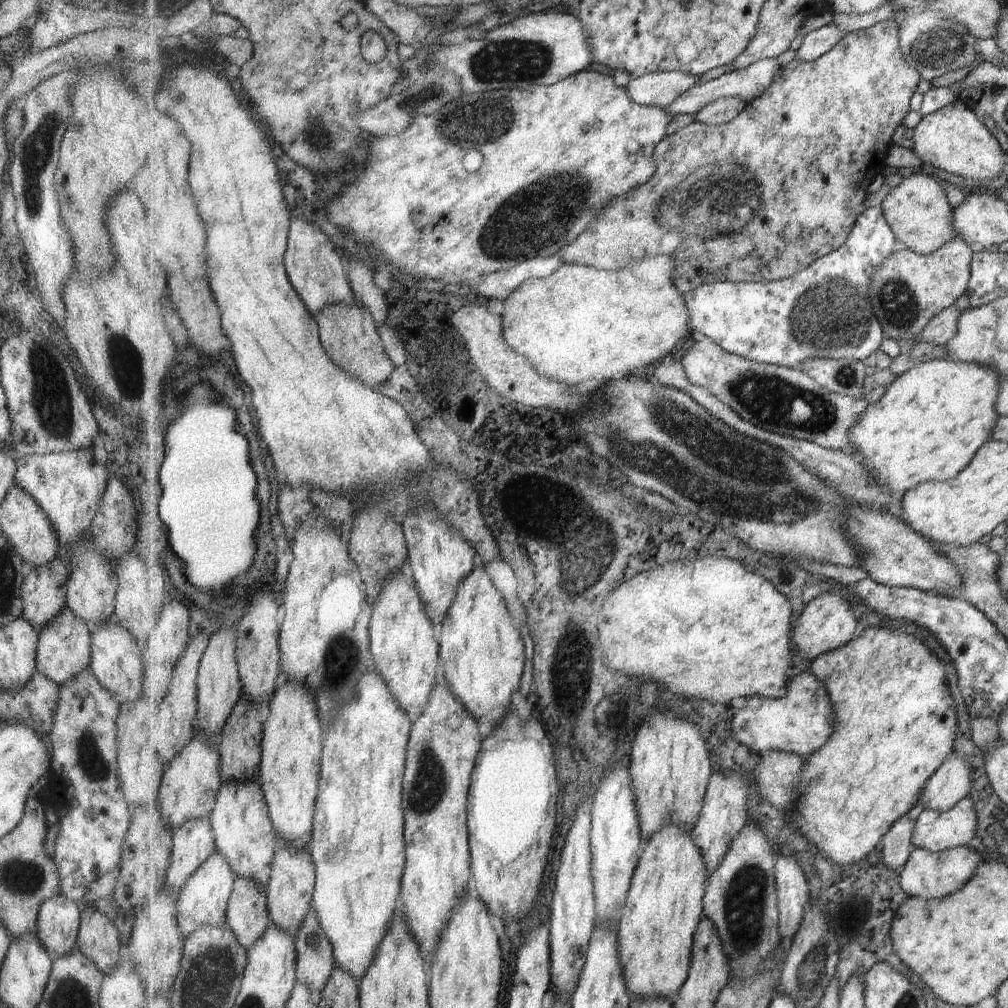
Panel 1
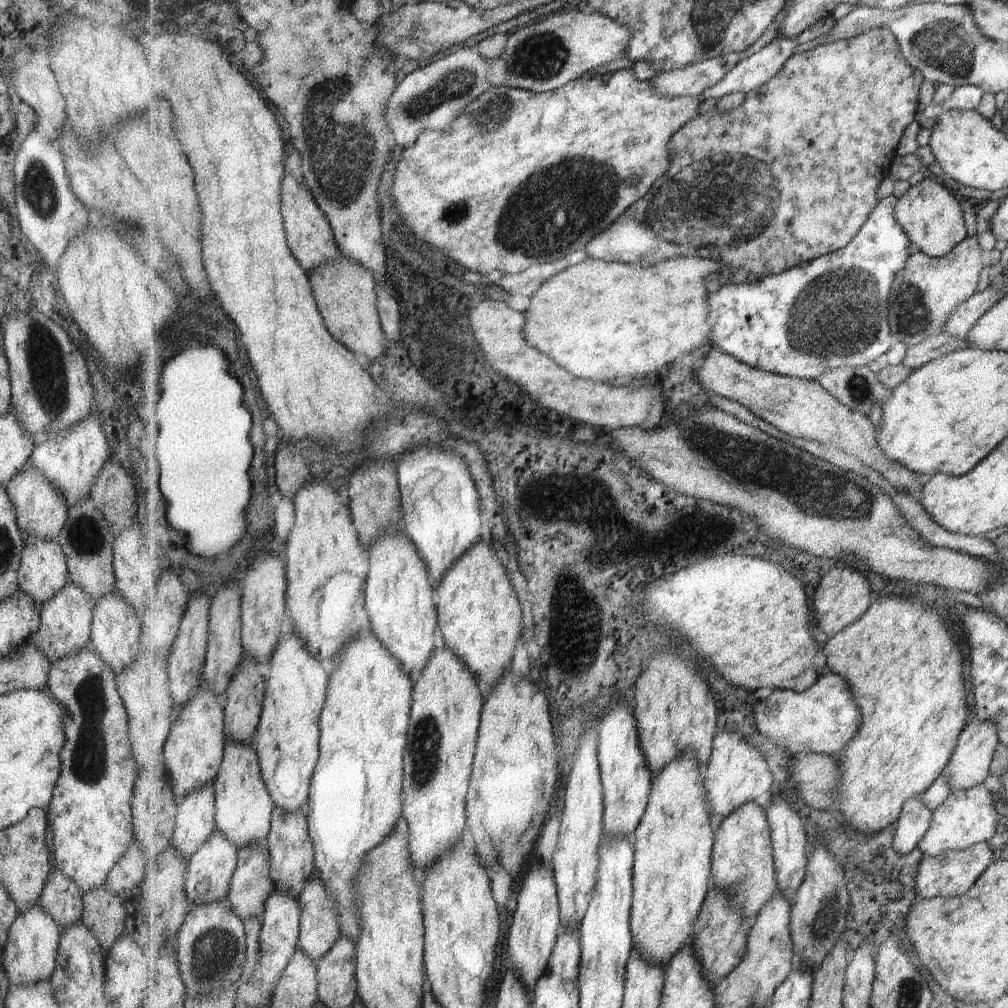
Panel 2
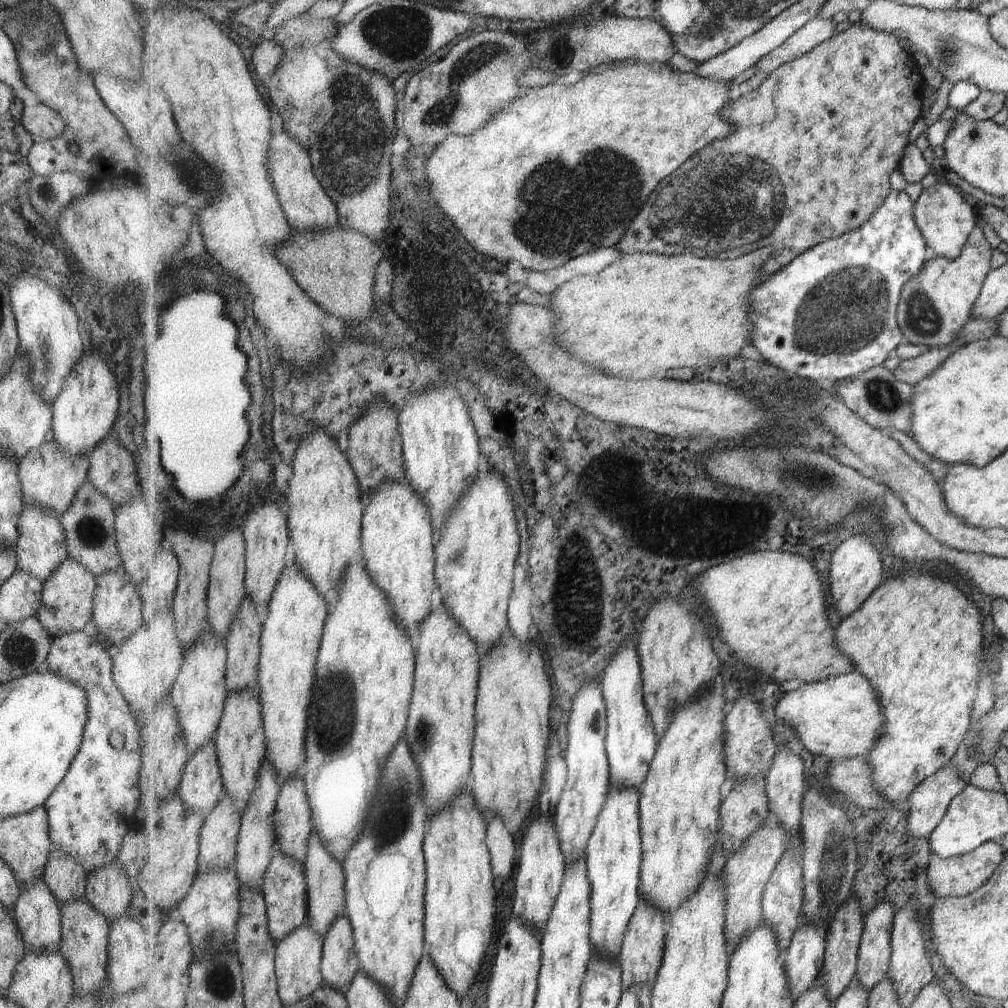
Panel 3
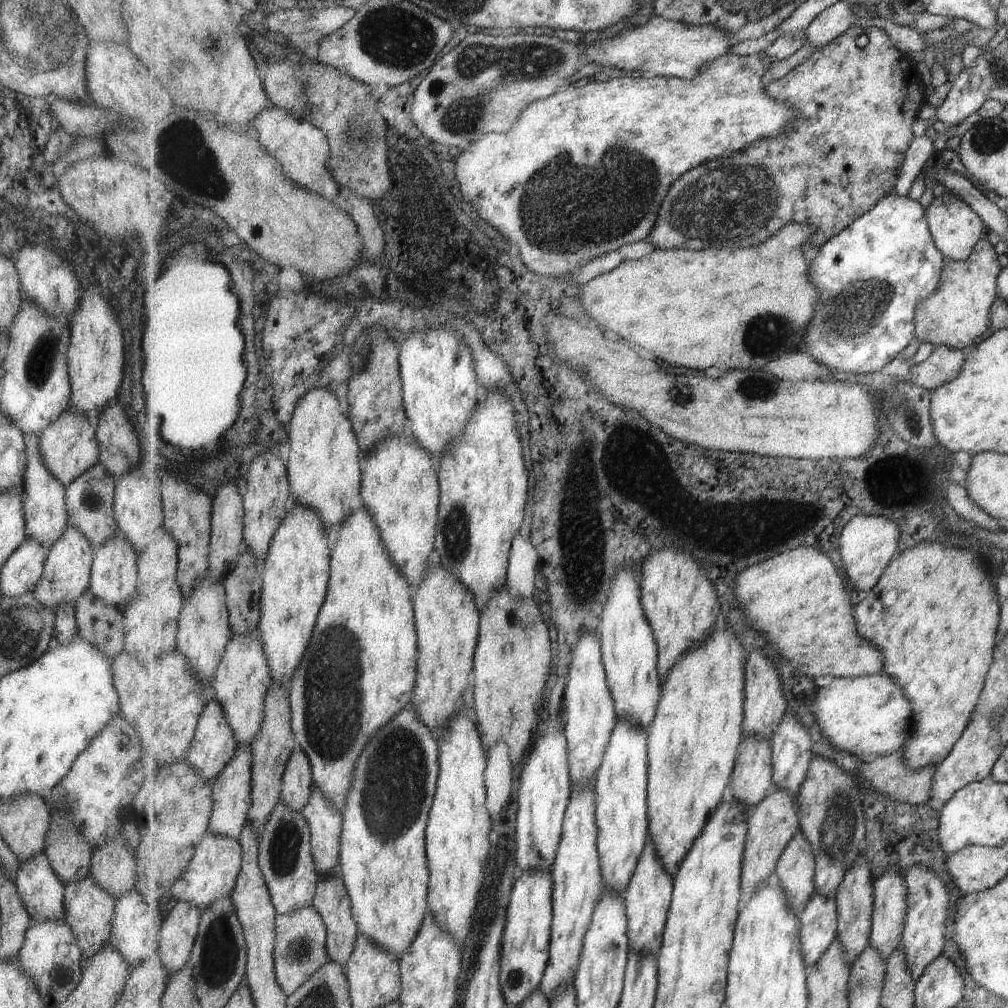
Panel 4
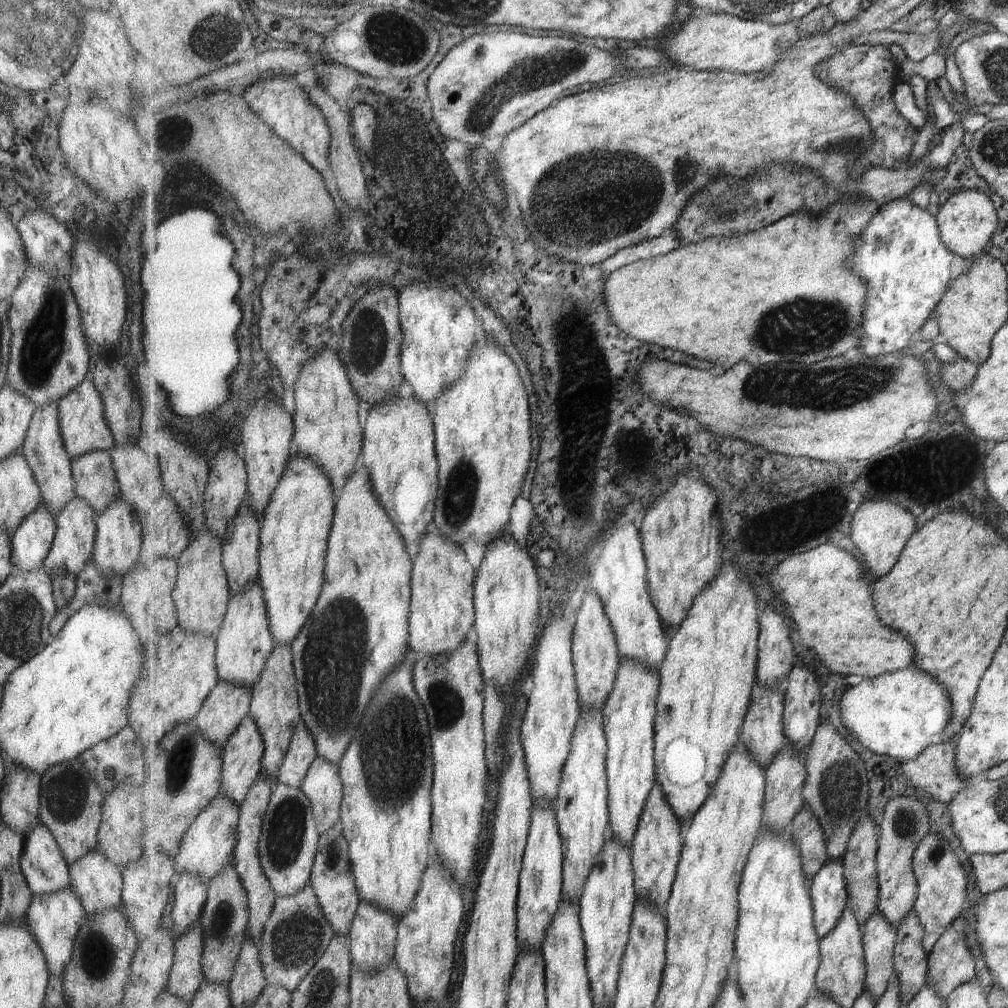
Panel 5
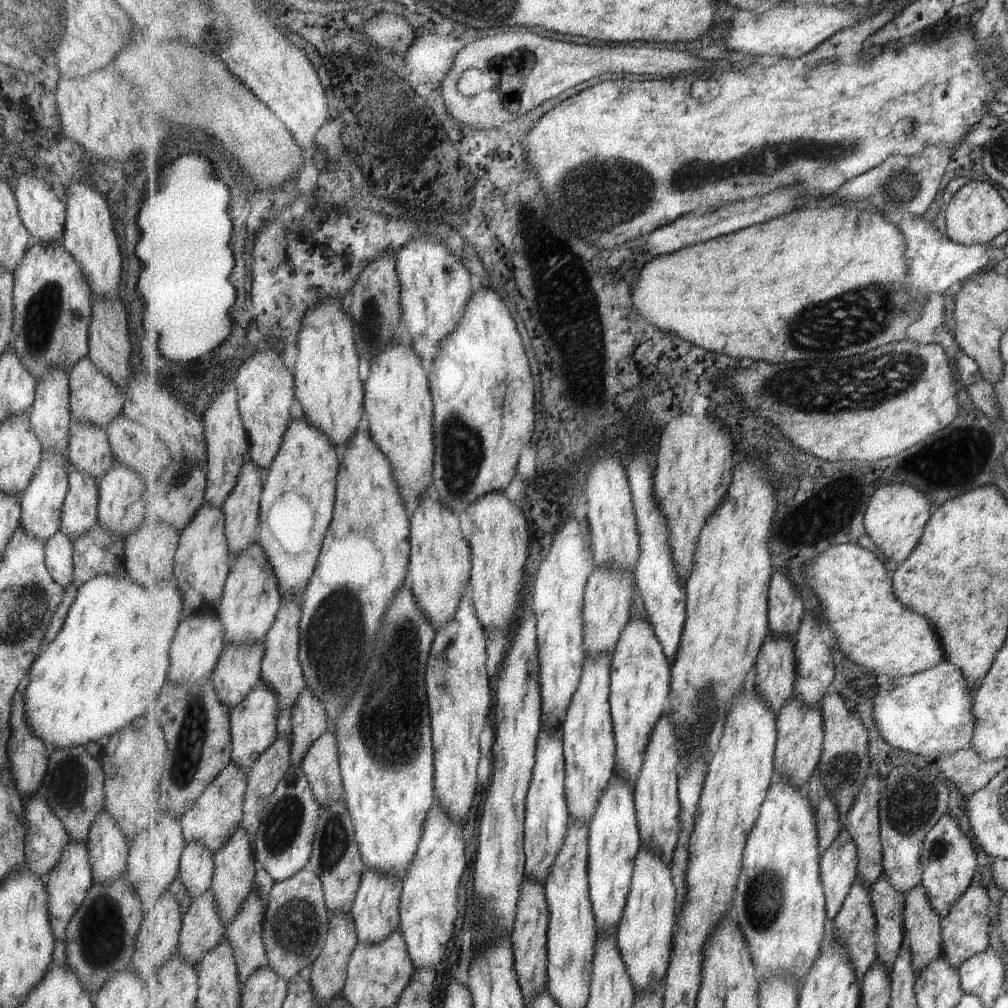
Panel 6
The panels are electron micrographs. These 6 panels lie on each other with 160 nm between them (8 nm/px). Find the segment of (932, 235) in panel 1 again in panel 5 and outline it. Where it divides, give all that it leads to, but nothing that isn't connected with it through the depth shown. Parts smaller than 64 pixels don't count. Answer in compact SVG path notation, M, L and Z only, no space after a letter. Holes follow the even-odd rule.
M963 189L961 192L950 194L945 202L938 206L935 218L943 246L963 260L983 252L984 248L987 248L991 232L997 226L995 208L991 206L989 196L975 189Z

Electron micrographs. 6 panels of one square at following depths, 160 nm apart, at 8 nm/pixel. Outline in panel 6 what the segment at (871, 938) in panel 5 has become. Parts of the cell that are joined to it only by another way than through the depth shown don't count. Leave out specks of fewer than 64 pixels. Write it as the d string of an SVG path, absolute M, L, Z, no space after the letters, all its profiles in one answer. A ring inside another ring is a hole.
M888 873L879 877L871 893L877 919L877 958L879 962L893 968L900 951L905 947L907 936L904 928L906 896L891 884Z

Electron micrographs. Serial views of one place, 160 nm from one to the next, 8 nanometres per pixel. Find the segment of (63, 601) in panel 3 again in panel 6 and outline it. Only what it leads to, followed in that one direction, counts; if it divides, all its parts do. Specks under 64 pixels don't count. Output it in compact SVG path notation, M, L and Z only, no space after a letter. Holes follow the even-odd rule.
M71 470L60 511L60 530L69 542L79 539L97 521L98 486L86 473Z

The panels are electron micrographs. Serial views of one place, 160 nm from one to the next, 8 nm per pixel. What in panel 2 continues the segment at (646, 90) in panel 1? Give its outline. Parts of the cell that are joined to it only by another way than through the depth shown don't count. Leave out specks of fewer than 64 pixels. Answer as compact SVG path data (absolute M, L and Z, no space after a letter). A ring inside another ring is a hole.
M738 54L689 65L684 69L662 71L652 77L652 90L661 97L698 97L707 88L723 80L739 60Z

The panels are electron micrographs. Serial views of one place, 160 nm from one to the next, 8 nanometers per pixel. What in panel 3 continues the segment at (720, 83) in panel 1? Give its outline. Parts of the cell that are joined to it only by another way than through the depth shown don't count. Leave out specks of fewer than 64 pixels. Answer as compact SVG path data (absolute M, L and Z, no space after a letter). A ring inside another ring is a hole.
M817 16L811 19L781 46L761 58L755 64L756 72L752 76L757 74L768 75L781 65L801 58L801 56L835 35L835 25L833 20L825 17Z

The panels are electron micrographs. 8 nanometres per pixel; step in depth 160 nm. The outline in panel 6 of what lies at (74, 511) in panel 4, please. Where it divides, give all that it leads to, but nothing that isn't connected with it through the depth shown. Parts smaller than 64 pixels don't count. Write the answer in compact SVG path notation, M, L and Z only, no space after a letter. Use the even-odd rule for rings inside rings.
M72 417L66 456L73 469L86 473L95 482L110 470L114 460L104 428L77 423Z

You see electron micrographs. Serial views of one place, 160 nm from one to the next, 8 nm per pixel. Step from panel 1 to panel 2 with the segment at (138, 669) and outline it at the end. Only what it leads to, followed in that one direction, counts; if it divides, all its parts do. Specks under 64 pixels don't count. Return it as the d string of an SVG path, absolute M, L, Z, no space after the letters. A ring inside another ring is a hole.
M115 590L108 595L102 596L94 602L92 610L90 635L88 644L93 654L101 659L101 662L110 666L115 675L125 667L133 664L140 652L140 621L135 611L127 606Z

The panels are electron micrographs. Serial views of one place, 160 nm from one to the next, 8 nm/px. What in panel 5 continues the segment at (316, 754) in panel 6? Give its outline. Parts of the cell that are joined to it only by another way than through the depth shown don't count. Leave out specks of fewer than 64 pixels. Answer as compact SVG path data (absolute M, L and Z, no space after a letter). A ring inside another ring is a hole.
M318 756L311 765L301 789L311 801L321 835L341 824L340 810L344 804L344 784L339 766Z

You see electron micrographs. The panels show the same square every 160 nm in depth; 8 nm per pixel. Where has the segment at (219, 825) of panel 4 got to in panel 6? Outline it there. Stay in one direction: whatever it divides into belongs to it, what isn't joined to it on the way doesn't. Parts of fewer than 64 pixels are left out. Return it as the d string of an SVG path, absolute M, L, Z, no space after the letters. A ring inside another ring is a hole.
M261 678L253 693L249 694L240 706L232 709L232 762L237 762L237 766L241 766L247 772L256 766L261 754L267 752L273 746L273 742L277 741L279 714L281 714L281 698L271 687L267 687Z

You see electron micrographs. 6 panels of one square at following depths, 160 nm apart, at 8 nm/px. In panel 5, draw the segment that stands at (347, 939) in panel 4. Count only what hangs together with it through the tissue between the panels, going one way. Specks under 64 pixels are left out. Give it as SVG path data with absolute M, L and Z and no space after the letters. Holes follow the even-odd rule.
M341 824L335 825L324 835L320 835L320 845L316 854L316 861L312 870L312 881L310 883L313 885L320 907L332 924L336 936L337 934L348 936L361 901L349 855L349 843L345 838Z

